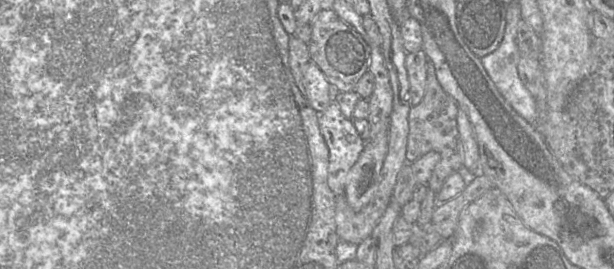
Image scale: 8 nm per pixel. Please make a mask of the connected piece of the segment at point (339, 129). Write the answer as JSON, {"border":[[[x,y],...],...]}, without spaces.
{"border":[[[337,103],[319,112],[319,127],[329,151],[329,187],[336,195],[343,194],[348,173],[363,152],[366,141]]]}

